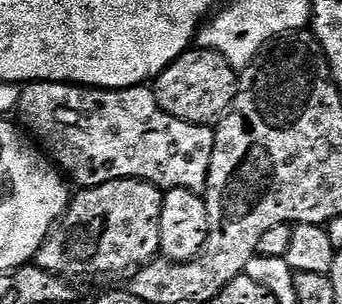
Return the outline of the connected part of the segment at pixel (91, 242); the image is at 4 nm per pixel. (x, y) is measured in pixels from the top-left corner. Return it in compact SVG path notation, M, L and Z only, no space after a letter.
M110 180L96 188L84 188L76 191L71 197L71 202L67 206L67 211L60 218L59 223L52 228L51 233L47 236L46 242L39 247L34 263L38 267L44 268L49 274L71 278L70 276L119 276L122 272L126 274L134 273L143 267L144 264L151 263L160 255L159 243L161 242L161 206L163 205L163 192L156 188L154 184L144 180Z

